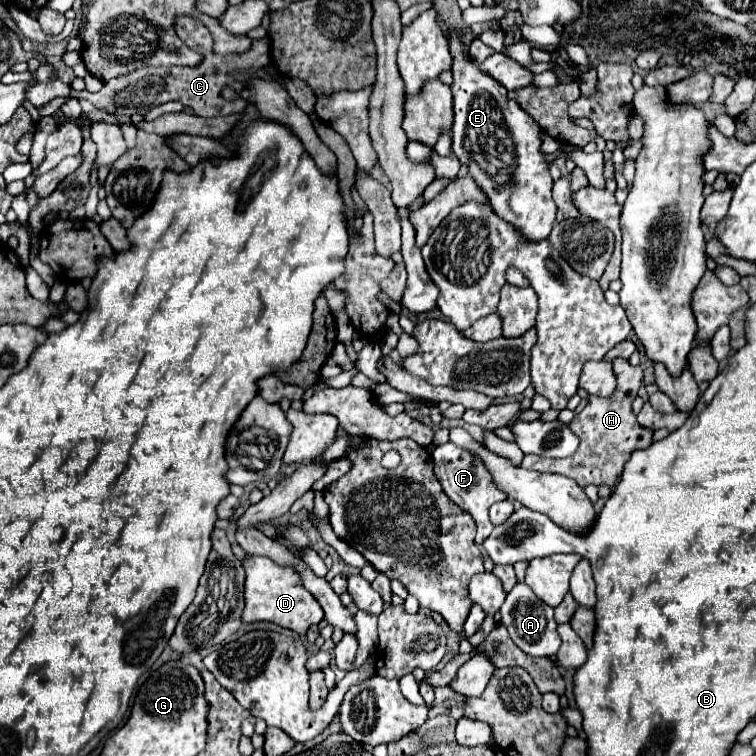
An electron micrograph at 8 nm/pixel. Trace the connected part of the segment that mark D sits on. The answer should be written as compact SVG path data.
M246 556L244 560L246 570L246 608L244 608L244 622L256 622L256 620L268 620L282 628L290 628L298 634L306 634L312 624L318 624L324 618L324 612L320 604L306 592L298 580L298 574L292 568L282 568L274 564L268 558L262 556Z

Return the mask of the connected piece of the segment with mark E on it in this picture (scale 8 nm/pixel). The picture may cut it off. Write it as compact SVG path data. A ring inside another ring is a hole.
M450 26L446 40L454 58L454 154L468 168L470 178L486 194L498 216L518 226L528 240L548 238L556 220L556 204L552 200L554 180L548 170L548 158L540 148L542 128L534 124L534 118L516 100L508 98L506 88L498 80L480 70L478 60L466 52L460 28Z

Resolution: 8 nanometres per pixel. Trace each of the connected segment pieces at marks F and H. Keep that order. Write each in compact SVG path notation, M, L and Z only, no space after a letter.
M446 442L442 446L434 446L430 450L432 454L432 462L434 462L434 476L438 478L438 482L442 484L442 490L446 492L446 496L458 504L460 508L464 508L476 522L478 526L478 534L476 534L476 544L482 544L490 532L492 532L492 522L488 518L488 508L498 502L498 500L504 500L506 494L500 492L498 488L494 488L492 480L490 480L490 474L486 472L484 464L476 458L476 456L470 456L470 452L462 452L462 448Z
M614 358L612 364L616 370L616 378L618 378L618 386L616 386L614 394L608 398L590 396L586 408L580 414L576 414L574 420L568 424L570 430L574 430L574 434L580 436L580 446L574 452L574 456L562 458L562 460L538 460L538 456L526 454L522 460L524 468L568 476L568 478L576 480L576 484L580 488L586 488L588 484L596 484L596 486L606 484L612 488L612 486L616 486L618 476L622 474L624 464L630 458L630 454L638 448L648 448L648 444L652 444L654 430L642 428L634 420L634 410L632 410L634 386L626 384L620 388L620 370L632 370L634 366L624 358Z

